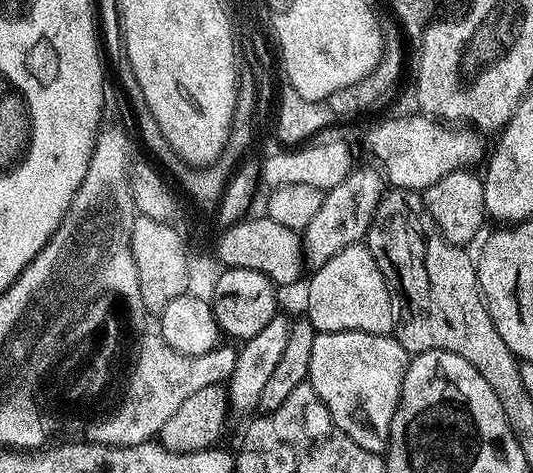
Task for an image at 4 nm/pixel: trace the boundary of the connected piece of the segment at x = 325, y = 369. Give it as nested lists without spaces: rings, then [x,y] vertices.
[[[322,331],[314,337],[307,382],[330,409],[330,417],[354,445],[383,456],[388,450],[390,421],[400,400],[410,352],[392,335],[361,331]]]

